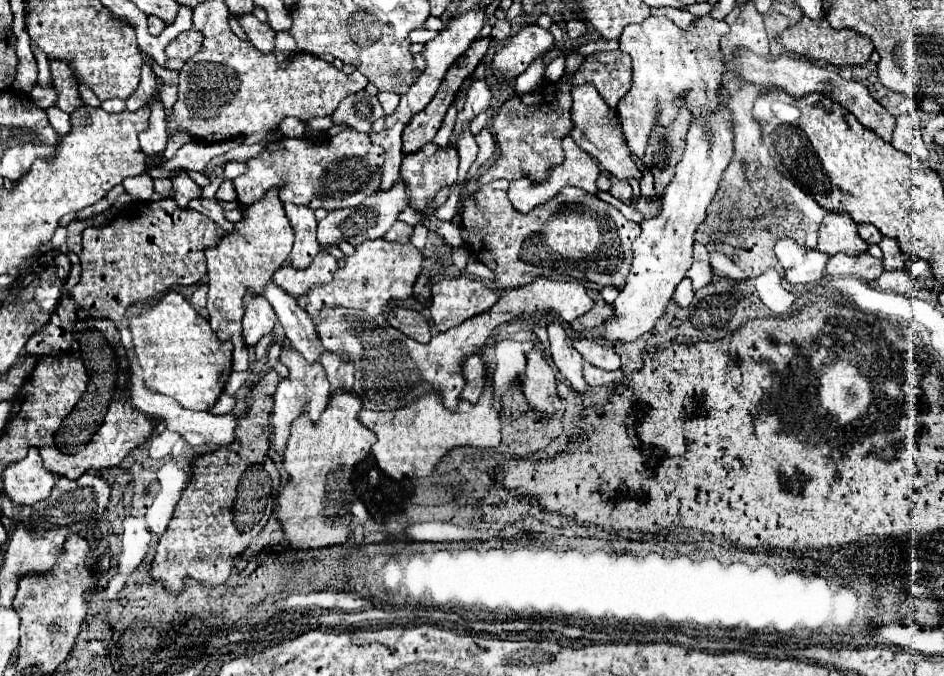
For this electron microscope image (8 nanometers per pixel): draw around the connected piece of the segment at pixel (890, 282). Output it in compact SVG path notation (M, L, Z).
M883 272L877 282L875 282L877 288L885 290L885 292L895 292L895 294L905 294L905 296L911 296L913 292L919 290L919 284L907 274L907 272Z

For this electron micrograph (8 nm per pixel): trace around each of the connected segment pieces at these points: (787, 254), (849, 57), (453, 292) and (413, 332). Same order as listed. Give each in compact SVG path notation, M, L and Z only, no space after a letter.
M781 238L775 244L777 258L785 268L785 280L791 284L817 284L825 272L825 264L829 260L827 254L819 250L809 250L797 246L791 238Z
M807 16L781 34L781 46L785 52L801 54L811 62L823 60L831 66L865 66L869 62L869 54L873 52L873 44L867 36L859 36L851 30L833 30L825 18L811 20Z
M467 276L447 278L431 288L431 318L439 332L445 332L487 312L497 300L499 294L483 282L473 282Z
M393 308L387 316L387 322L397 328L399 332L403 332L405 336L409 336L411 340L417 340L421 344L427 344L431 340L429 334L429 324L427 320L415 312L415 310L407 310L407 308Z

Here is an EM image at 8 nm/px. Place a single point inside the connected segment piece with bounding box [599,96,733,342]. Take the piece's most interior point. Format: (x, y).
(662, 254)

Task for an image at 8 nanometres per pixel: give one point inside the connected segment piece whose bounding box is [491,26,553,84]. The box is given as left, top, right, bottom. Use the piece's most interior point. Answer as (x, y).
(513, 59)

